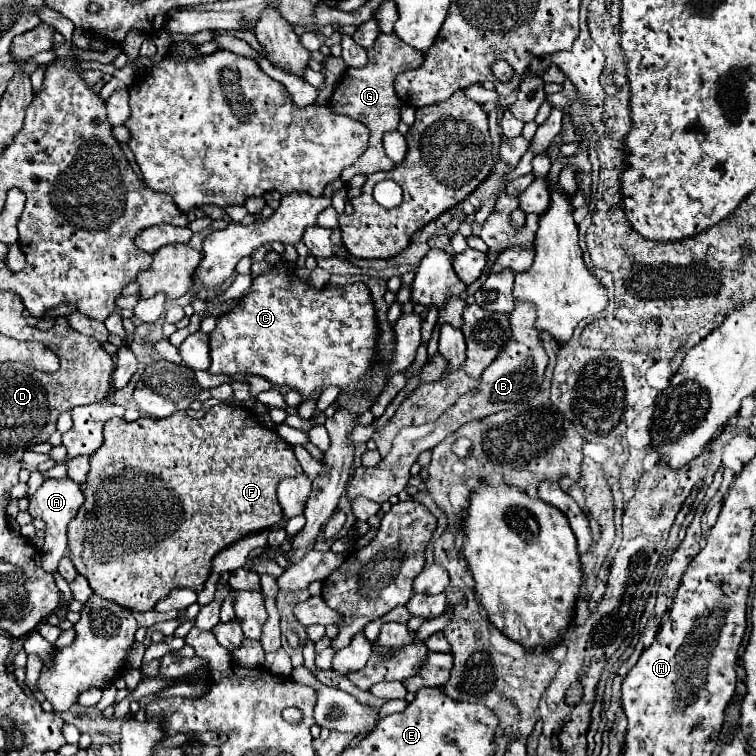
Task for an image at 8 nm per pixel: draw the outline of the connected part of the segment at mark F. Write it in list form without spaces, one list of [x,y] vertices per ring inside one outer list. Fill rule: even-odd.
[[[215,405],[209,409],[209,413],[205,413],[201,419],[193,419],[189,417],[185,411],[175,411],[171,417],[165,419],[151,419],[151,417],[139,417],[137,421],[125,421],[121,417],[117,419],[109,419],[109,423],[105,423],[103,429],[103,445],[93,453],[91,457],[91,469],[87,473],[87,481],[83,485],[83,495],[85,495],[85,503],[81,505],[81,511],[77,513],[77,517],[69,523],[69,557],[77,569],[79,575],[83,575],[91,589],[109,599],[115,601],[131,611],[151,611],[159,599],[167,597],[171,589],[177,587],[189,587],[189,589],[203,589],[211,567],[213,567],[213,559],[219,551],[223,551],[225,547],[233,545],[235,541],[265,531],[281,521],[285,521],[283,509],[277,501],[277,485],[281,479],[287,477],[299,477],[303,475],[303,469],[299,465],[299,461],[295,459],[293,447],[283,441],[275,431],[267,429],[265,425],[261,425],[257,421],[257,417],[241,407],[231,407],[231,405]]]

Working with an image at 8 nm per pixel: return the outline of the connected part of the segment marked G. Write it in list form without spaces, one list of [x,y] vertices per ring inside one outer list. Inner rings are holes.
[[[393,31],[391,35],[377,35],[375,43],[371,49],[367,49],[367,65],[361,69],[347,69],[343,73],[343,77],[339,79],[339,85],[335,87],[329,107],[335,113],[347,115],[355,121],[361,121],[367,129],[369,129],[369,147],[367,151],[361,155],[361,159],[357,159],[355,165],[345,168],[340,178],[344,183],[351,180],[351,177],[363,173],[363,175],[371,175],[377,171],[391,171],[395,167],[395,163],[387,157],[385,149],[383,149],[383,135],[387,131],[395,131],[399,125],[399,99],[393,93],[393,81],[399,73],[409,71],[409,69],[417,69],[423,63],[423,55],[421,51],[413,51],[413,47],[409,47],[407,43],[401,43],[401,39],[397,39],[397,33]]]

